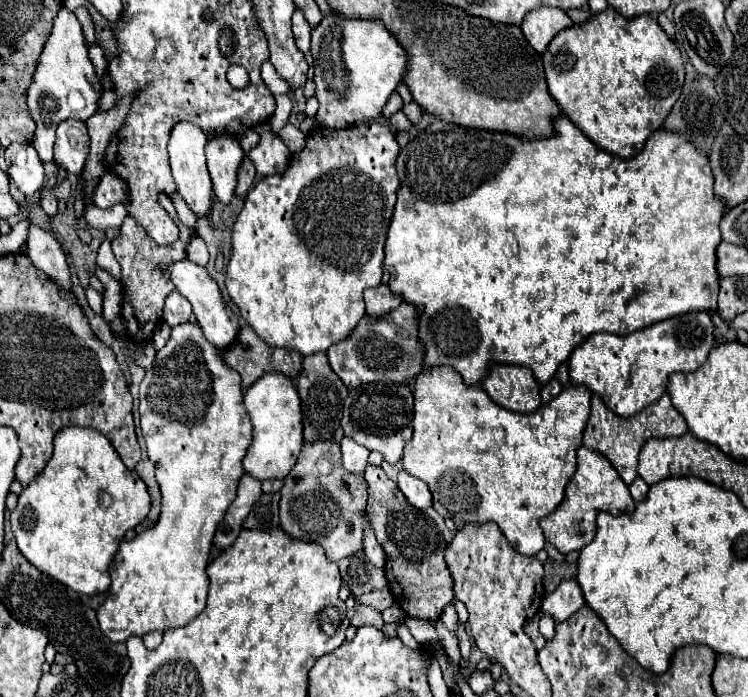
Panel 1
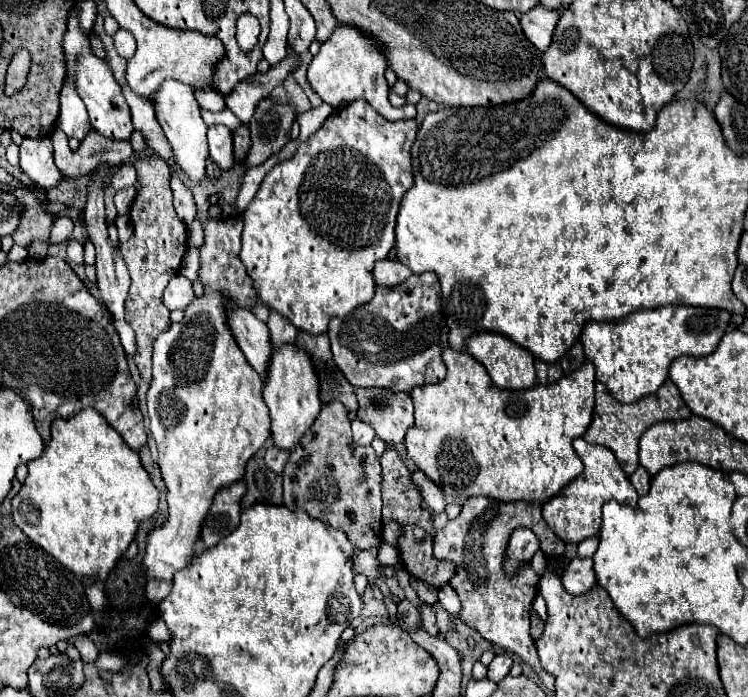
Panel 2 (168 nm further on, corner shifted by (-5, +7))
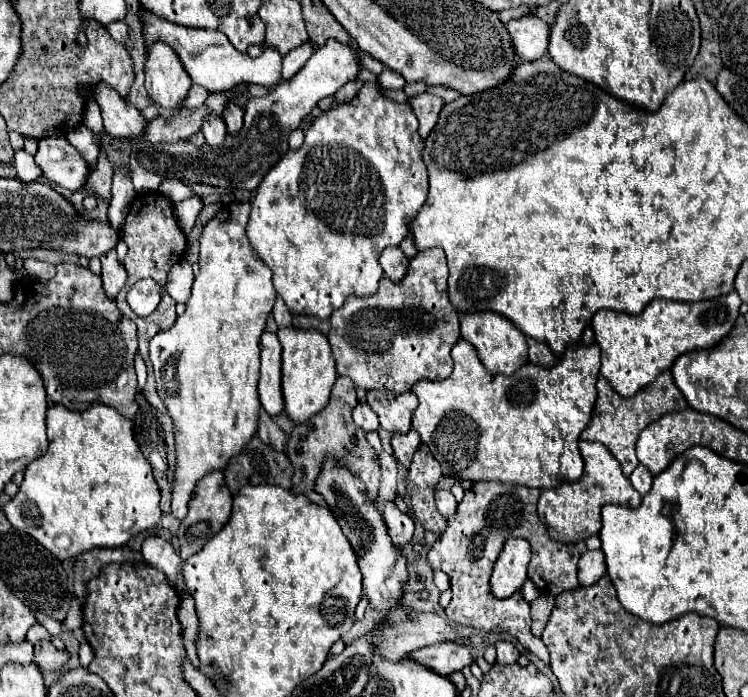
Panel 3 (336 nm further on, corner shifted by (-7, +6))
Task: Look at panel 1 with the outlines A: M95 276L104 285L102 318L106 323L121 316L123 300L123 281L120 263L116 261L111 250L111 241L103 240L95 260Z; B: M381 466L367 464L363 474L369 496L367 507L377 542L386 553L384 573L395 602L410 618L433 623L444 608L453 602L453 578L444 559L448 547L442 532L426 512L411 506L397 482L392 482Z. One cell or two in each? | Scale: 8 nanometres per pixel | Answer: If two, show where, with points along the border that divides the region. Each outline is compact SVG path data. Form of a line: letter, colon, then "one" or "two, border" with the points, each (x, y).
A: two, border (97, 269), (103, 269), (109, 273), (121, 288)
B: one

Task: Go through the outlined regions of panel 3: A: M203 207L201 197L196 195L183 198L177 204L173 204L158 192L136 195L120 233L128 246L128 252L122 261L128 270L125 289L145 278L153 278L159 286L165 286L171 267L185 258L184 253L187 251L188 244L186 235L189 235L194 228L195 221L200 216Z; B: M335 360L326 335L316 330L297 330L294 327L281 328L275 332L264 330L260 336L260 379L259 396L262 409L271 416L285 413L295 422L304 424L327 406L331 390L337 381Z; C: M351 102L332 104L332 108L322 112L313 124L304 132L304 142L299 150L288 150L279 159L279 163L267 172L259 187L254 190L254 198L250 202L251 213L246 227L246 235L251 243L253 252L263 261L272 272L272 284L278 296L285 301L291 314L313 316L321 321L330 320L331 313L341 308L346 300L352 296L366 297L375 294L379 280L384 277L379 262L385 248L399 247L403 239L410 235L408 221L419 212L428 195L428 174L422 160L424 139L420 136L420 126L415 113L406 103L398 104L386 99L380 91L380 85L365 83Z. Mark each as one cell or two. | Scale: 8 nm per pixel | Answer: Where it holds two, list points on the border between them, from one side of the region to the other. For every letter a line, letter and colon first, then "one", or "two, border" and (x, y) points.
A: two, border (175, 204), (173, 206), (174, 218), (186, 234)
B: two, border (276, 333), (281, 346), (280, 394), (283, 412)
C: one

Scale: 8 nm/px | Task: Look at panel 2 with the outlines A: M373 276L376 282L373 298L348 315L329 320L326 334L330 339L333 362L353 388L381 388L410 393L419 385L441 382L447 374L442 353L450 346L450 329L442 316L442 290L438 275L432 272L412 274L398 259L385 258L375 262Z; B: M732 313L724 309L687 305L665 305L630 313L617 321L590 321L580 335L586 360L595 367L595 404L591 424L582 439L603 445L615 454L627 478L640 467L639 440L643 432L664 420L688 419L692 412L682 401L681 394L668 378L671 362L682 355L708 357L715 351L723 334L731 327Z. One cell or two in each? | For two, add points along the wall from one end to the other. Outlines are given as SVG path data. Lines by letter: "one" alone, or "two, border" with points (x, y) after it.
A: two, border (412, 274), (394, 286), (376, 286)
B: two, border (667, 377), (651, 394), (627, 403), (620, 402), (599, 381), (596, 382)

